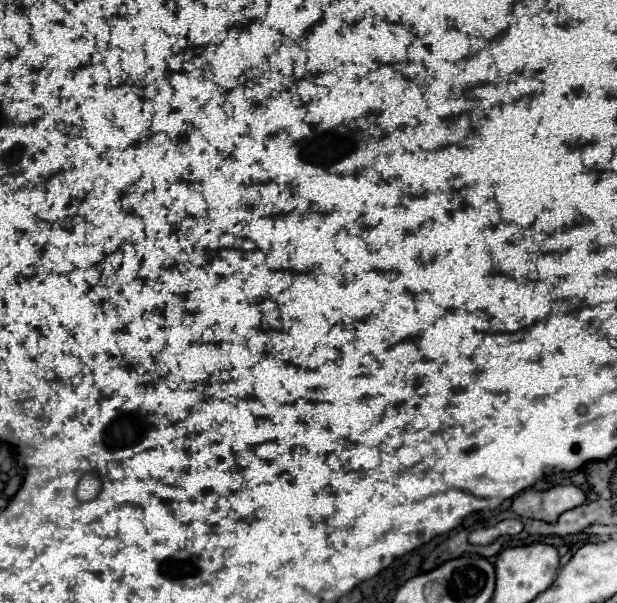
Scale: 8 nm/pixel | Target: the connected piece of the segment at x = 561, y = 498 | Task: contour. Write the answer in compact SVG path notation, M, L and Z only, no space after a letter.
M559 484L549 490L525 490L517 494L511 502L511 510L519 516L539 518L545 522L555 522L561 512L581 506L585 502L585 492L573 484Z

